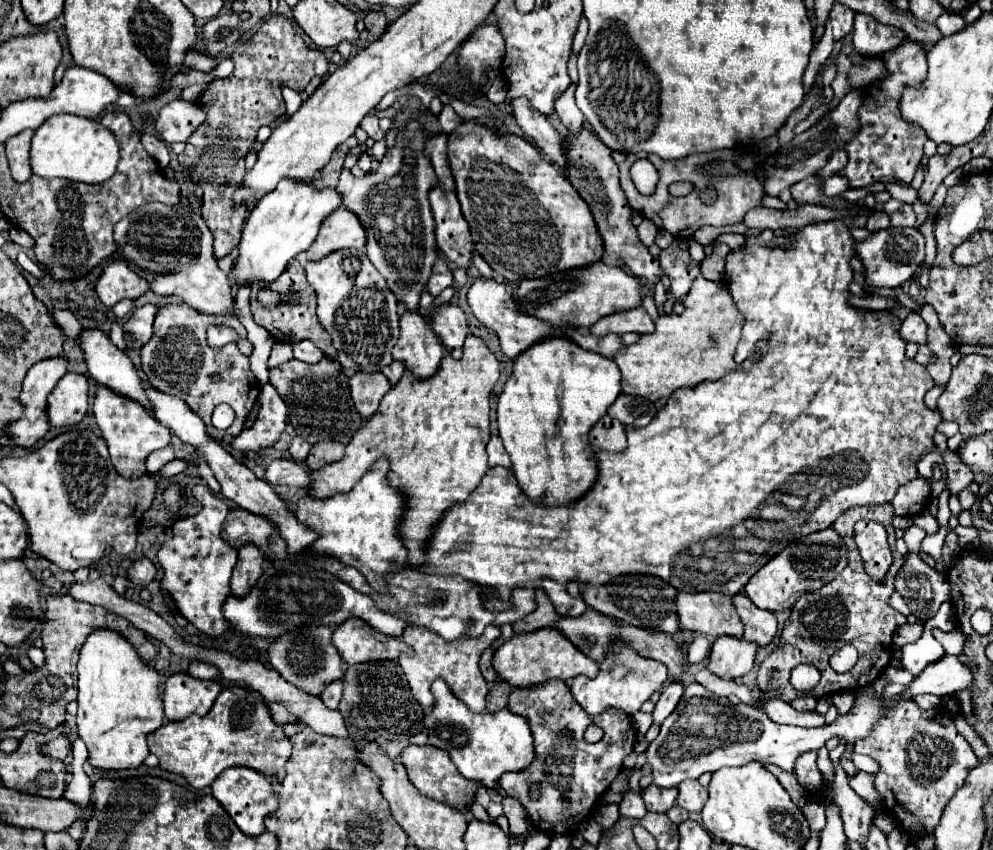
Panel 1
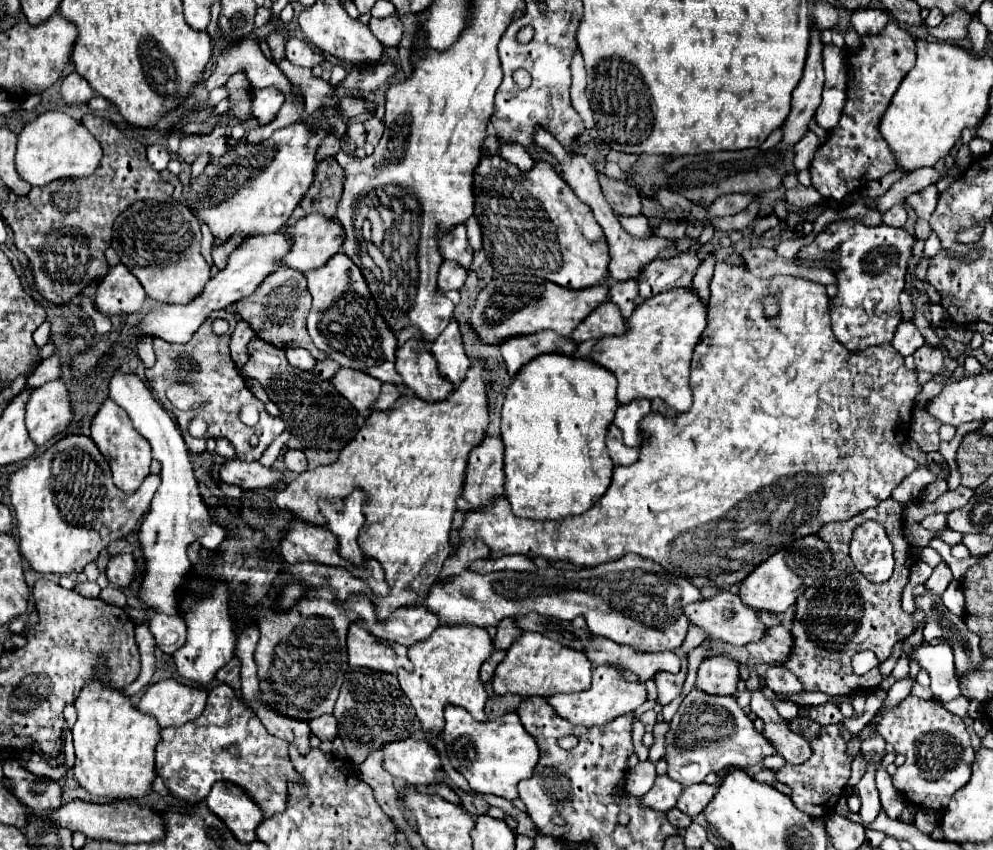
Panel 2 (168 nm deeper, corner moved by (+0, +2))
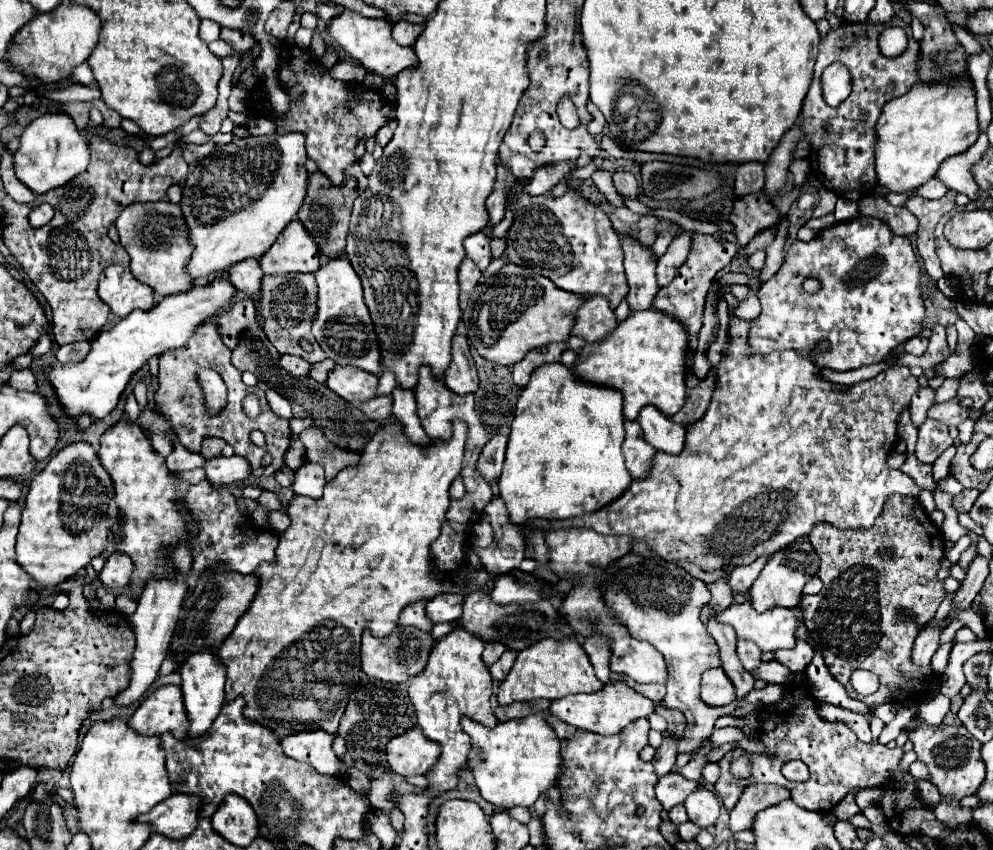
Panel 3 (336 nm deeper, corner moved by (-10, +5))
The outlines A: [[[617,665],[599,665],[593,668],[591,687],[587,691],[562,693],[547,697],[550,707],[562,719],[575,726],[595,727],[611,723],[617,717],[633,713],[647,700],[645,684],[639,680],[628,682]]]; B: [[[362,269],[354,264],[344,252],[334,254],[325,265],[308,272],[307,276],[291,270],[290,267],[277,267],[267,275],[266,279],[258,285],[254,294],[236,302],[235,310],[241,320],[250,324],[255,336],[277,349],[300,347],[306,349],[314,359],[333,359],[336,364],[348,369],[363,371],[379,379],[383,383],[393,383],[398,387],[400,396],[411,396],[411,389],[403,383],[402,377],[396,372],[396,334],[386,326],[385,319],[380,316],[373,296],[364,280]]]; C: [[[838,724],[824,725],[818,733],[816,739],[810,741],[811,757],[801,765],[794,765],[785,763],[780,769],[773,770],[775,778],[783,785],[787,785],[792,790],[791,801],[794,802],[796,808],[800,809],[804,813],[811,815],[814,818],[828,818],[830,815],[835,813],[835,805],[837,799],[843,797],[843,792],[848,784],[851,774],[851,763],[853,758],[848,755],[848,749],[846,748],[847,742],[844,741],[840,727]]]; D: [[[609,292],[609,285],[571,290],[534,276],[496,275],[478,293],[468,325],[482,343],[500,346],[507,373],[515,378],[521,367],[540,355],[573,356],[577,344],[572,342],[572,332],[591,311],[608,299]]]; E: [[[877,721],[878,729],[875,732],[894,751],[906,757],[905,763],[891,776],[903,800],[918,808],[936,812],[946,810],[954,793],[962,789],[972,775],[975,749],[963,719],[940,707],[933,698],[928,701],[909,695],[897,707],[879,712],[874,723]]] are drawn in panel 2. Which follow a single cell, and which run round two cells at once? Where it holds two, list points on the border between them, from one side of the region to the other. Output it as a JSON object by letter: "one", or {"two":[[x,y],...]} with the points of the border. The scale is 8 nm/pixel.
{"A":"one","B":{"two":[[307,276],[306,288],[312,302],[307,312],[305,328],[311,341],[327,357]]},"C":"one","D":{"two":[[570,338],[557,334],[553,330],[544,329],[531,334],[507,338],[500,346]]},"E":"one"}

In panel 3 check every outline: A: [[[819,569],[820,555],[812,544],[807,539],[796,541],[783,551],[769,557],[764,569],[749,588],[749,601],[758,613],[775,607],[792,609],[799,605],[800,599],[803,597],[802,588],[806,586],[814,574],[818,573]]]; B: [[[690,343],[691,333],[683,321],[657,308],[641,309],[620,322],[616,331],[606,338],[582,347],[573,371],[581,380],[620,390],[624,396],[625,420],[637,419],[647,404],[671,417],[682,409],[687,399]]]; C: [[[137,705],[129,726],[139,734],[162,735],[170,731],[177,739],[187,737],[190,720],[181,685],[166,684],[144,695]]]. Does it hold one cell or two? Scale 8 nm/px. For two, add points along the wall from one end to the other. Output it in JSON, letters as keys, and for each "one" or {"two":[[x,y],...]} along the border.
{"A":"one","B":"one","C":"one"}

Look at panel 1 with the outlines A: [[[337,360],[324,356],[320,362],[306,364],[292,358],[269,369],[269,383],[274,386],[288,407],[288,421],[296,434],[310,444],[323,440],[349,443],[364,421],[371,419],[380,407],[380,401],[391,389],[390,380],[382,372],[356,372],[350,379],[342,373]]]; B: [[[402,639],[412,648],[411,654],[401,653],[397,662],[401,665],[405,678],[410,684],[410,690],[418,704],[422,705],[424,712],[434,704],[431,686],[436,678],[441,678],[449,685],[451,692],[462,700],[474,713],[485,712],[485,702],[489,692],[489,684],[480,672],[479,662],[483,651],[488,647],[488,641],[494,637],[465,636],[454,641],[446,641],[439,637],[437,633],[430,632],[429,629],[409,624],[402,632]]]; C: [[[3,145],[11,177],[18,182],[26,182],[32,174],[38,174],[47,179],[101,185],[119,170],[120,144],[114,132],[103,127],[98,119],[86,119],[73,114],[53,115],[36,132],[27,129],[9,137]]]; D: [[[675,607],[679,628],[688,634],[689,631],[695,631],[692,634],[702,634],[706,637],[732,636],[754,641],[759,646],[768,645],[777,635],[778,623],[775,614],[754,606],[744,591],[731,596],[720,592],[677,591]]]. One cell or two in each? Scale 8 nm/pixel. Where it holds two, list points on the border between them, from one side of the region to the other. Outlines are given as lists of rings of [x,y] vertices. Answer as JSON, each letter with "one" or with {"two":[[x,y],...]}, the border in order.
{"A":{"two":[[349,379],[351,400],[357,412],[364,420]]},"B":"one","C":{"two":[[35,132],[30,141],[29,148],[29,162],[33,173]]},"D":{"two":[[731,596],[730,602],[734,606],[735,612],[743,625],[743,637]]}}

